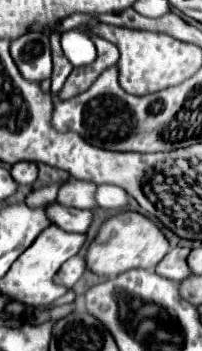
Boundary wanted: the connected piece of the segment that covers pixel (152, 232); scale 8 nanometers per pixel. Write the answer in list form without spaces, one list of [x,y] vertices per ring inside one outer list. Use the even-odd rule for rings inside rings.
[[[124,211],[116,217],[110,217],[98,231],[96,239],[88,247],[86,263],[88,269],[102,277],[116,277],[120,273],[126,273],[130,269],[156,269],[156,265],[166,257],[170,251],[168,239],[158,229],[154,221],[140,213]]]

